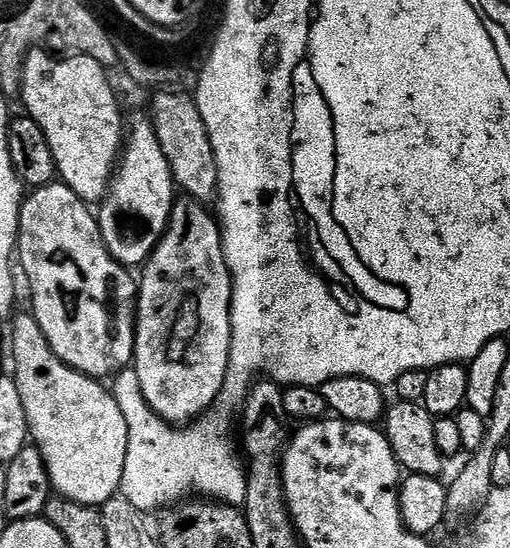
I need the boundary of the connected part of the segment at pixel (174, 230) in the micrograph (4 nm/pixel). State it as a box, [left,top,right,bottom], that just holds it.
[132,197,230,425]

